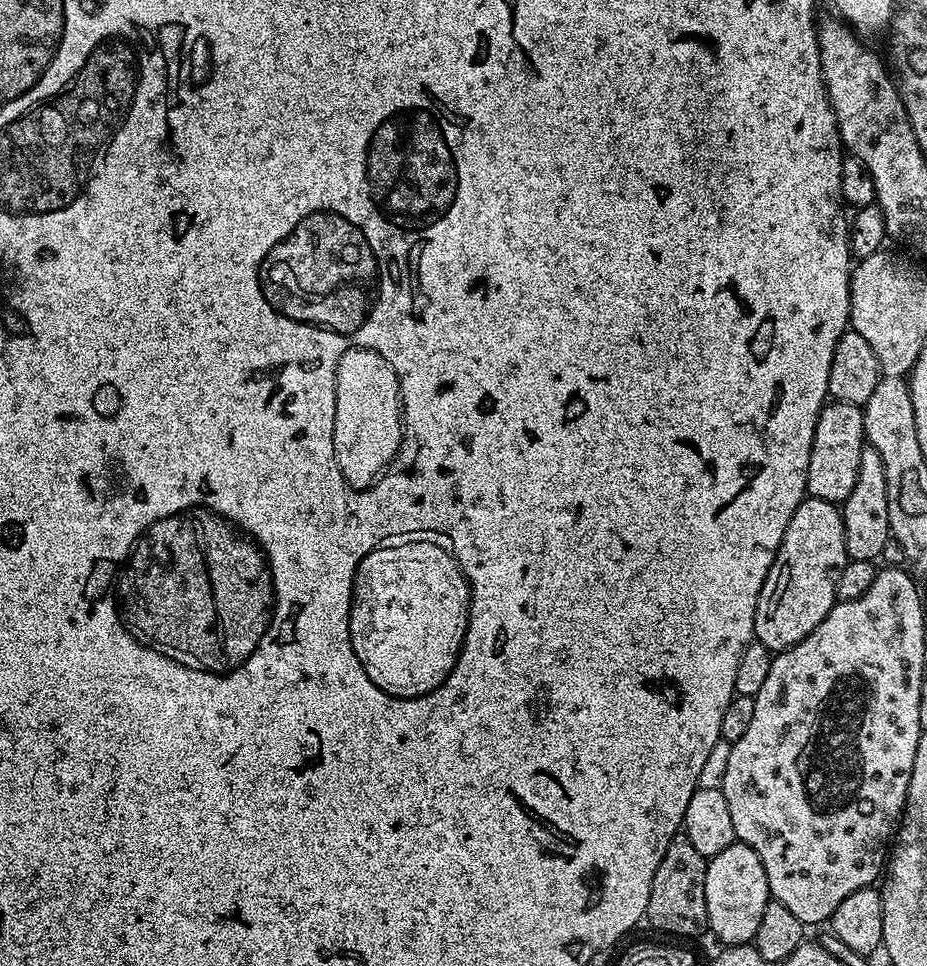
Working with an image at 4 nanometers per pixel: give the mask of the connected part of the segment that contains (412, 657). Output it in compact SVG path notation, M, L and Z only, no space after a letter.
M408 544L408 548L368 556L360 568L360 580L356 580L352 640L356 640L356 652L360 652L364 668L372 672L372 680L384 684L388 692L404 692L404 696L432 688L456 656L456 644L464 632L464 608L468 608L464 580L440 548Z

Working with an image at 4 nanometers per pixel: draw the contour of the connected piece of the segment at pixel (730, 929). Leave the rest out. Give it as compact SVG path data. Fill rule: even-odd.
M737 842L726 846L726 850L722 850L722 854L714 854L708 860L706 870L708 928L721 940L721 945L752 944L758 934L758 922L762 922L762 910L766 910L769 899L766 870L762 870L762 858L758 858L758 854L754 854L754 850L750 850L750 846Z

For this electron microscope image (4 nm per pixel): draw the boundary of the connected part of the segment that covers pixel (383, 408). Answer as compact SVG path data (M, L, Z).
M351 348L340 355L336 370L336 405L334 406L334 458L351 488L371 488L388 465L396 459L404 422L400 410L400 380L390 362L369 348Z

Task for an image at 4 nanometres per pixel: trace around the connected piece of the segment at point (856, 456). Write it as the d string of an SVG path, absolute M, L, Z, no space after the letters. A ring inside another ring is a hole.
M825 403L811 445L807 495L813 500L843 505L844 499L854 490L854 484L858 482L858 462L862 462L862 450L866 447L861 405Z

